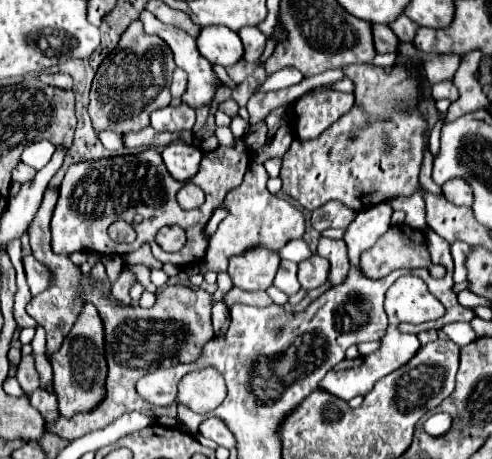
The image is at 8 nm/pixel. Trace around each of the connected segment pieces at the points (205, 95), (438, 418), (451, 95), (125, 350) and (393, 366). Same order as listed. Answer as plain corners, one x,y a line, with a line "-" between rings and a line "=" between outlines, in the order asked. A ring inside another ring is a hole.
147,10
141,14
139,20
143,22
143,28
145,28
147,34
149,34
149,32
155,32
157,36
161,36
161,38
169,44
169,48
171,48
171,52
173,52
173,56
175,56
175,64
187,72
189,80
187,80
187,90
185,90
185,94
183,94
183,104
187,104
187,106
191,106
191,108
195,108
195,110
201,108
201,106
211,104
213,98
215,98
217,86
219,86
219,78
217,78
217,74
213,72
213,64
211,64
209,60
203,60
203,56
199,56
199,50
195,48
195,38
191,38
187,32
183,32
183,30
179,30
179,28
175,28
175,26
163,24
161,20
157,20
157,18
155,18
151,12
147,12
=
433,414
427,422
425,422
425,430
431,436
441,436
451,428
451,416
449,414
=
445,80
445,82
439,82
439,84
433,84
431,86
431,92
433,92
433,98
435,100
441,100
441,98
447,98
451,102
455,102
459,98
459,92
455,88
455,84
451,80
=
99,262
87,276
91,278
91,282
83,288
85,300
97,306
101,320
105,324
105,356
109,364
107,398
93,412
77,414
71,420
65,420
61,416
53,426
47,426
45,430
55,432
67,440
75,440
87,432
105,428
107,424
111,424
113,420
129,412
141,412
149,418
159,418
159,416
175,418
175,408
151,406
139,396
139,392
135,390
135,384
139,378
143,378
151,370
167,368
179,362
189,364
201,356
203,346
213,338
213,326
211,326
213,296
201,288
193,290
183,284
173,284
157,294
157,302
149,310
143,310
139,306
115,308
115,304
109,300
111,284
107,280
103,264
=
389,328
387,334
381,340
381,348
369,356
359,356
355,360
343,360
339,362
335,368
331,368
327,372
327,376
321,380
321,388
343,398
343,400
351,400
355,396
365,396
381,378
385,378
387,374
395,372
397,368
401,368
403,364
407,364
415,352
421,348
421,342
415,334
403,334
397,328

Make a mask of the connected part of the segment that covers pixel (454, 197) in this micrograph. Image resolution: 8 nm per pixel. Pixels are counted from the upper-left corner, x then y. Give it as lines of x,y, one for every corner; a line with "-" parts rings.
451,178
443,184
443,196
455,206
471,206
471,186
463,178

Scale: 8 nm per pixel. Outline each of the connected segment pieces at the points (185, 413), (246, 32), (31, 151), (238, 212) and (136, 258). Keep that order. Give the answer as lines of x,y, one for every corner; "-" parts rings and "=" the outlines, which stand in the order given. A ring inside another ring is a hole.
179,404
179,408
177,408
177,418
188,427
192,434
198,432
198,414
187,408
187,406
=
247,26
243,30
239,30
239,36
243,40
243,46
245,46
245,54
243,54
243,60
247,62
257,62
267,46
267,40
269,36
262,33
257,27
=
41,140
41,142
35,142
31,146
27,146
21,154
21,160
37,170
41,170
53,156
55,152
55,146
49,142
49,140
=
251,162
243,182
225,196
223,206
229,210
229,216
219,224
217,232
211,236
209,252
204,257
205,265
200,265
202,275
205,275
207,271
225,272
229,256
241,254
251,246
267,246
273,250
281,250
281,246
287,240
303,236
303,232
305,232
303,214
287,200
269,194
269,190
265,188
267,178
269,176
267,176
263,164
=
144,244
135,252
129,253
123,257
124,263
135,265
135,264
144,264
151,269
161,269
163,264
156,260
150,251
150,246

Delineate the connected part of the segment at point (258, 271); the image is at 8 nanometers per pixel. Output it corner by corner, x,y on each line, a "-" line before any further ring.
251,248
251,252
231,258
229,276
241,290
267,290
273,284
277,266
279,252
267,252
267,248

